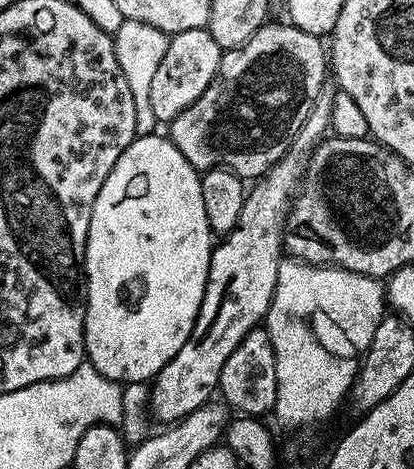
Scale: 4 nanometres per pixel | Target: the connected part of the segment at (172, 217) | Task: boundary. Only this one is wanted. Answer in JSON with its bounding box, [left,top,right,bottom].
[85,135,213,386]

